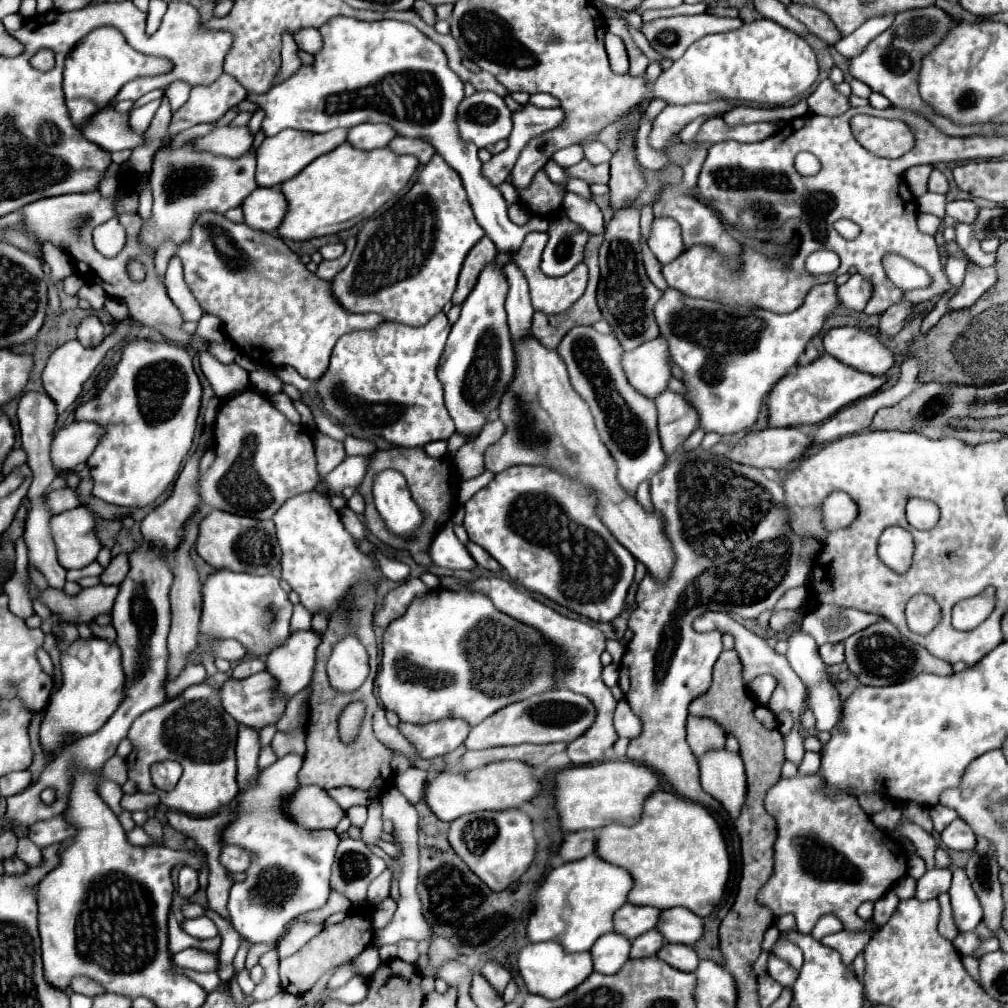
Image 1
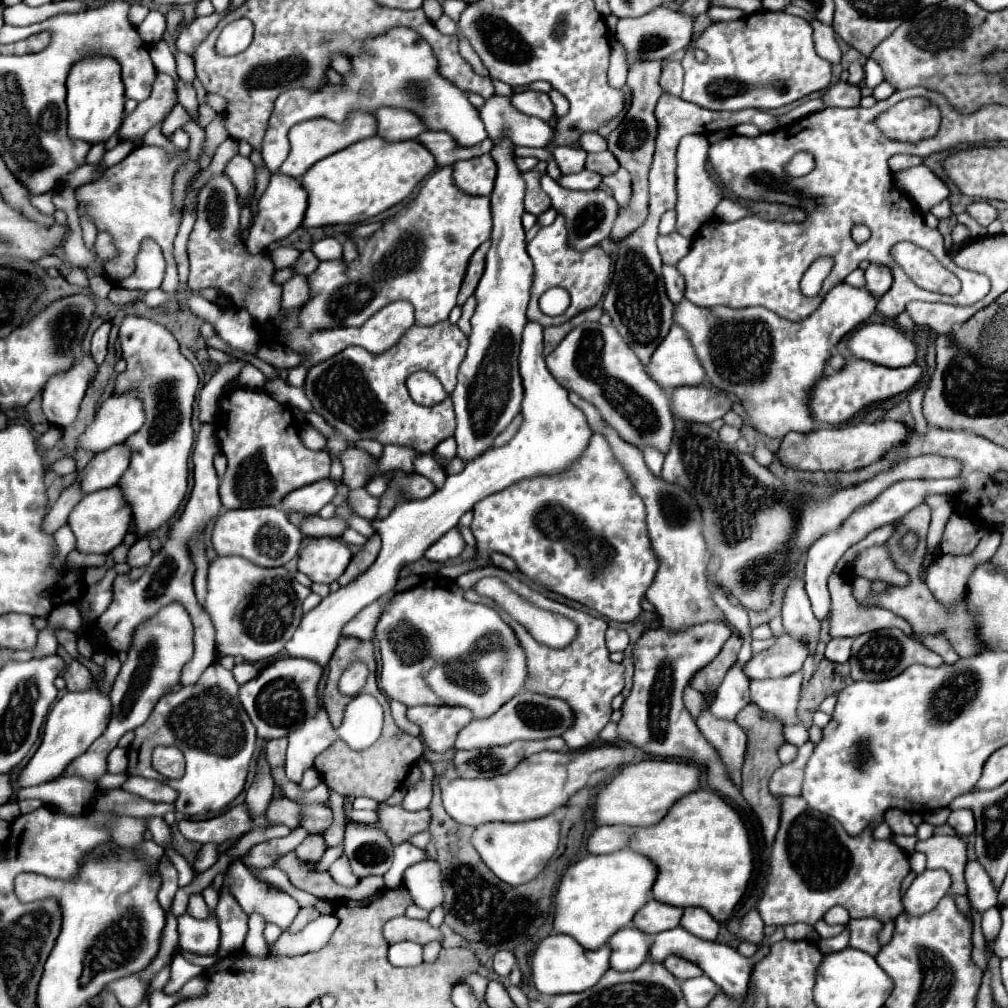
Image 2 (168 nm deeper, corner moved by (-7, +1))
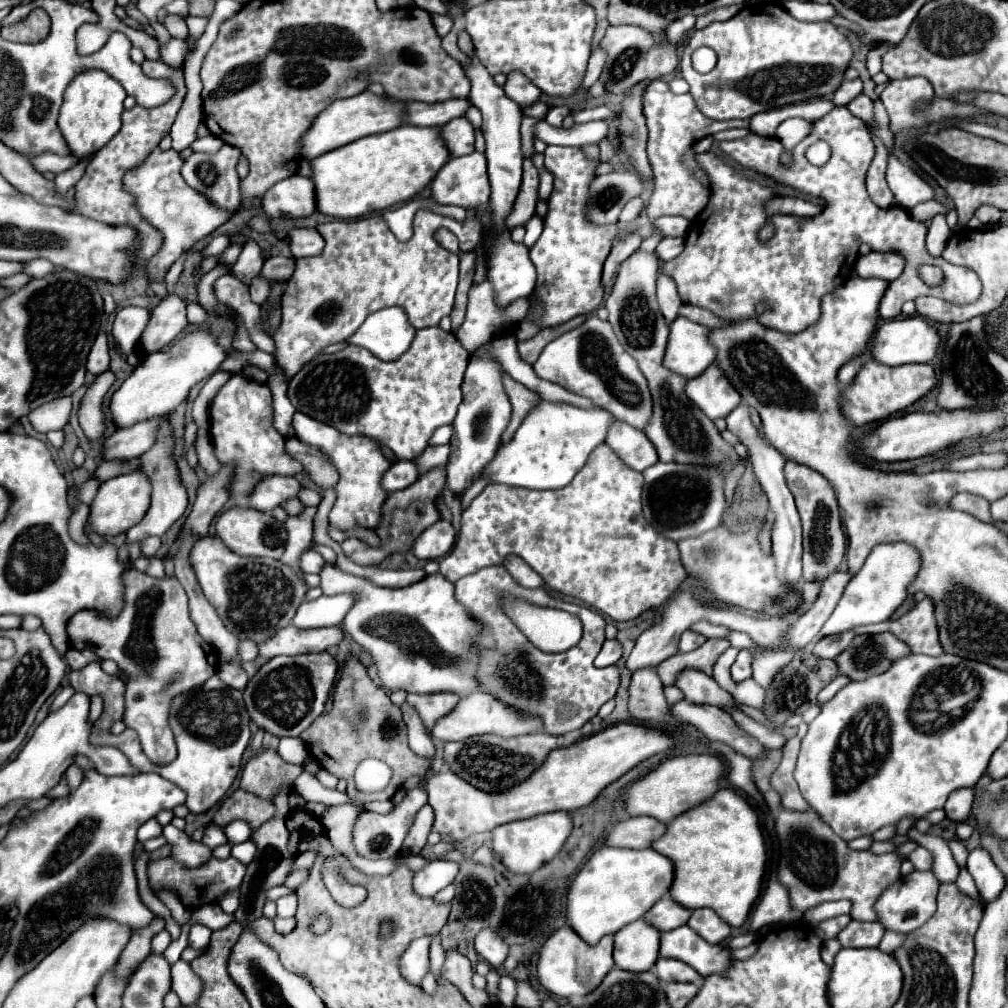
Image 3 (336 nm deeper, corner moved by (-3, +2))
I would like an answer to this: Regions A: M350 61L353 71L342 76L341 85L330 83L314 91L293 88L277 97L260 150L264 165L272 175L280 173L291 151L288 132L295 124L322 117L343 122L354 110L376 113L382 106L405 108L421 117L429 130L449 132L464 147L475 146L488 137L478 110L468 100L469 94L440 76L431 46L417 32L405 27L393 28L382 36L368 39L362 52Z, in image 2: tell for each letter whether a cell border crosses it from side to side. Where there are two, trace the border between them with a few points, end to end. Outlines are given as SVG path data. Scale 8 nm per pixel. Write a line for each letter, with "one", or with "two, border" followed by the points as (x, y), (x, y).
A: one

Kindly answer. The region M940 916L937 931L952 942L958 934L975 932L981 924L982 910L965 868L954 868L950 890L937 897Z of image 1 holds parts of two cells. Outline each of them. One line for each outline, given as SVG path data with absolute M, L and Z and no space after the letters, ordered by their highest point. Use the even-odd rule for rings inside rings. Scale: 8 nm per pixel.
M954 868L950 890L952 916L959 934L975 932L981 924L982 910L978 896L973 892L965 868Z
M943 893L942 895L939 895L937 899L940 904L940 916L937 924L937 931L940 933L940 936L952 942L959 932L953 921L949 893Z

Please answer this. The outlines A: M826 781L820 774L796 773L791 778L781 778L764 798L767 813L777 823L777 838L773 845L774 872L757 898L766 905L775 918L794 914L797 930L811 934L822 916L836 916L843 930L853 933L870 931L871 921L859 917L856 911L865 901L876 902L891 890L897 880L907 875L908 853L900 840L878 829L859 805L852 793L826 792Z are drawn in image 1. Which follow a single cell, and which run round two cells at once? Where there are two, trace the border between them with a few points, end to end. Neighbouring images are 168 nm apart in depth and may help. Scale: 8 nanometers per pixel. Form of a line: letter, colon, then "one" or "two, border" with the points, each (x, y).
A: one

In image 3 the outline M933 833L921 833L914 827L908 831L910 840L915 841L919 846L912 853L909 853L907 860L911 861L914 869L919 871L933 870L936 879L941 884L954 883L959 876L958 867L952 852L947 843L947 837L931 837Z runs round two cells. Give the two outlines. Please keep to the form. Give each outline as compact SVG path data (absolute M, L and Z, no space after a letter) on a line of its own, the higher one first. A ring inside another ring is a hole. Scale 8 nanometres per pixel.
M914 827L908 831L910 840L915 841L919 846L930 851L933 857L932 870L936 879L939 879L941 884L954 883L959 876L960 868L958 867L952 852L947 843L947 837L931 837L933 833L921 833Z
M917 846L912 853L909 853L907 860L911 861L914 869L919 871L932 870L933 857L929 850L924 849L923 846Z

